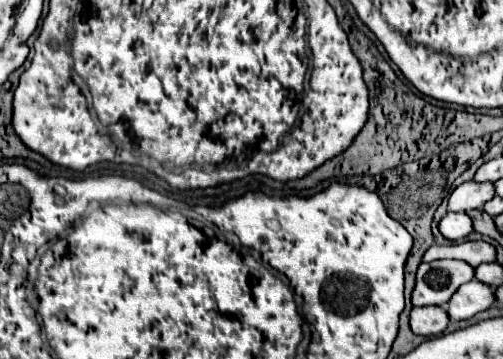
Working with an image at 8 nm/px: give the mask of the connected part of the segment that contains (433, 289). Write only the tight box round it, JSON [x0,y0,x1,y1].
[411,260,473,306]

